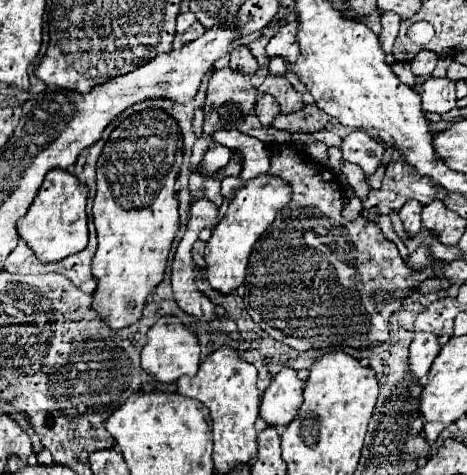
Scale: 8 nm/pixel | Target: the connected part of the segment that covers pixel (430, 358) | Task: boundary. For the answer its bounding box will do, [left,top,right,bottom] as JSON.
[410,332,440,378]

